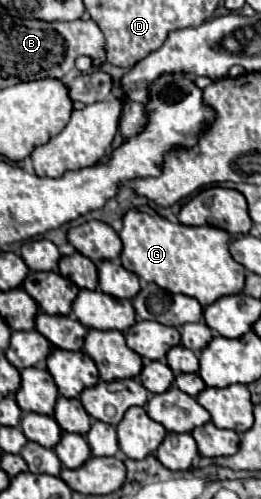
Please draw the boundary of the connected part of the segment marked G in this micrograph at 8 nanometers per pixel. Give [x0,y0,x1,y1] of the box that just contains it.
[118,208,244,306]

